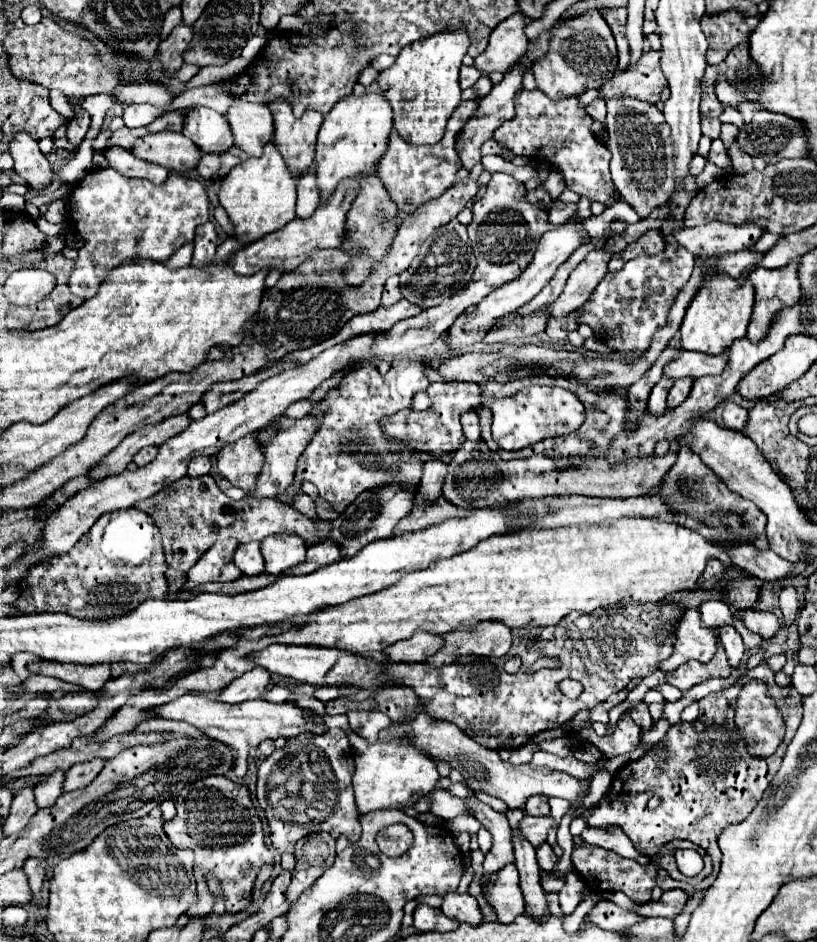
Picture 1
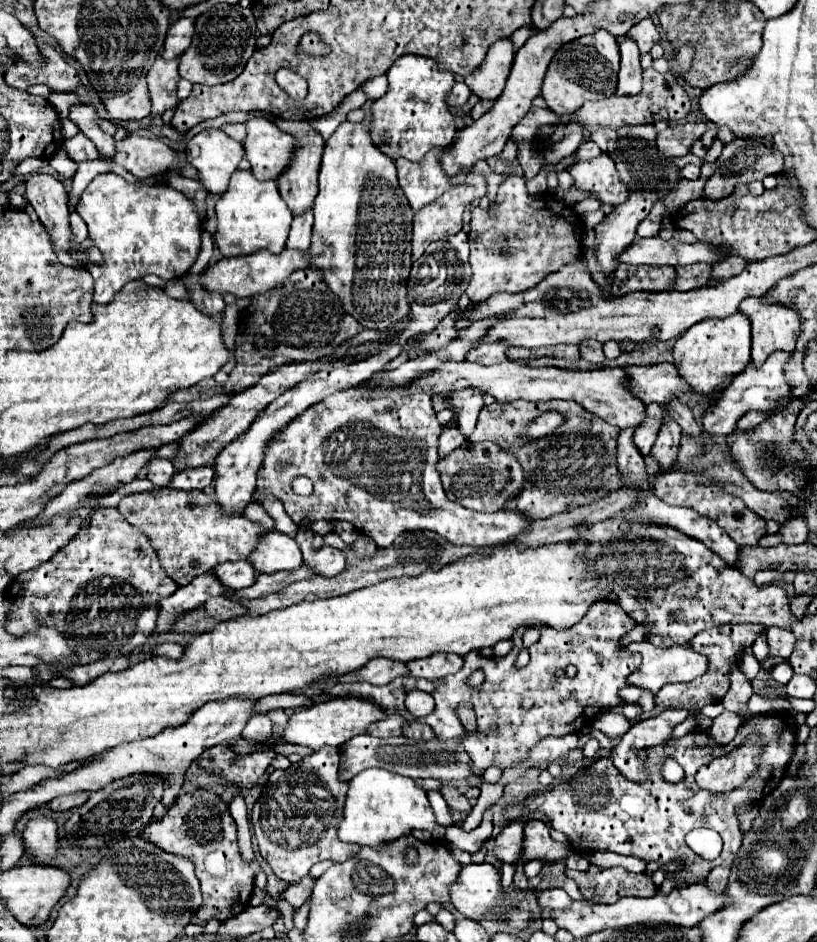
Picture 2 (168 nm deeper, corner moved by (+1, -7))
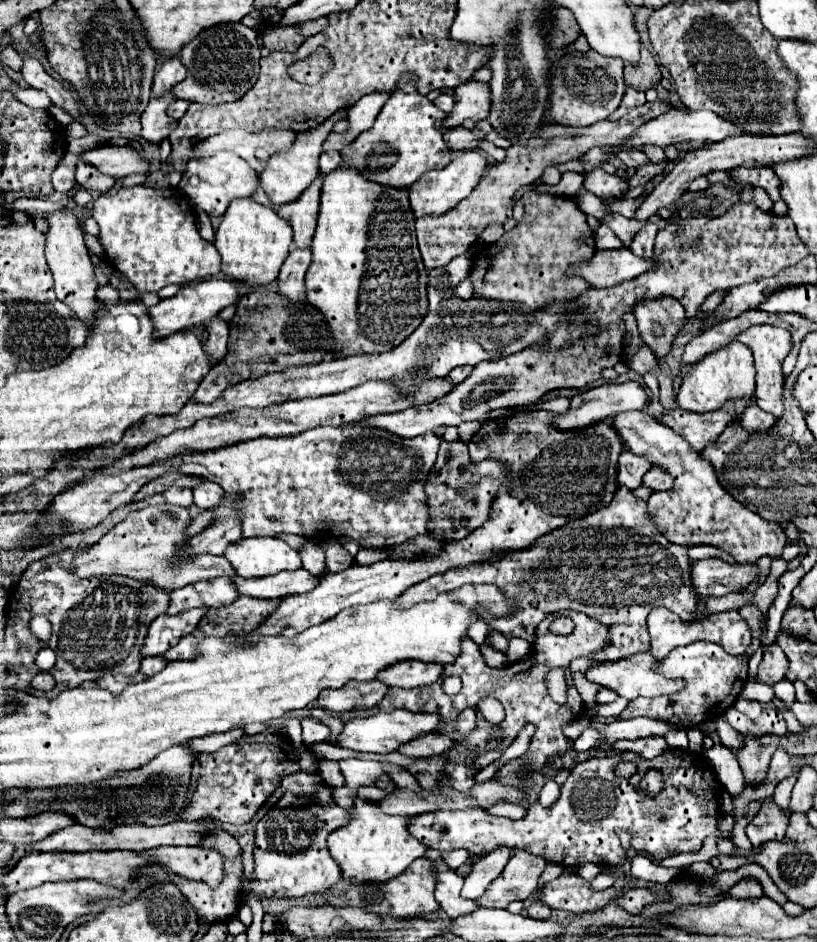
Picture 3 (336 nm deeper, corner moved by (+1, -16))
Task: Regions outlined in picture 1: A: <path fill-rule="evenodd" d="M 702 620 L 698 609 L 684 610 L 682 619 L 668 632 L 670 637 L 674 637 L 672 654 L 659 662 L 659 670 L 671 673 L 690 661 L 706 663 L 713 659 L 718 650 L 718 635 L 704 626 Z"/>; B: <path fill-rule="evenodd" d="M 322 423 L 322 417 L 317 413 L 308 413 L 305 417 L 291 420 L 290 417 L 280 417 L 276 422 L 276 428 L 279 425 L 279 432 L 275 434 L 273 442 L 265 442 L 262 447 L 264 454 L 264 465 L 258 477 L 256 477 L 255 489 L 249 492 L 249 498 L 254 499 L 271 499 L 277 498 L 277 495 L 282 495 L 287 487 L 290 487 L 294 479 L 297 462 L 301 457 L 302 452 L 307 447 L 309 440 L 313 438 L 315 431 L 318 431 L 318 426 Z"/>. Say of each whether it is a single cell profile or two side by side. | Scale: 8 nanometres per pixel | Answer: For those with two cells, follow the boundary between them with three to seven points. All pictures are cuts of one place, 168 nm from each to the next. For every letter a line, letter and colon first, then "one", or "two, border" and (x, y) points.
A: one
B: one

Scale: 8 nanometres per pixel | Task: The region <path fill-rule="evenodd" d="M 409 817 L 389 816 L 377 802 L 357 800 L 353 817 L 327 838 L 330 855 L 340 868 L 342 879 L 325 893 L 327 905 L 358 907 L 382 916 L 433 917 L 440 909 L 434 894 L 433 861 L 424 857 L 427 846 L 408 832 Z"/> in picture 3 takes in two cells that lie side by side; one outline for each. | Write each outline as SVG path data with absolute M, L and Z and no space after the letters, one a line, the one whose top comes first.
M357 800L353 817L327 838L330 855L340 868L342 879L355 885L382 884L401 876L414 860L424 857L427 846L408 832L409 817L389 816L377 802Z
M418 858L402 872L401 876L382 884L355 885L341 879L337 882L337 887L325 893L326 904L333 907L358 907L373 914L405 919L433 917L440 909L440 905L434 894L435 872L432 864L433 861L427 858Z

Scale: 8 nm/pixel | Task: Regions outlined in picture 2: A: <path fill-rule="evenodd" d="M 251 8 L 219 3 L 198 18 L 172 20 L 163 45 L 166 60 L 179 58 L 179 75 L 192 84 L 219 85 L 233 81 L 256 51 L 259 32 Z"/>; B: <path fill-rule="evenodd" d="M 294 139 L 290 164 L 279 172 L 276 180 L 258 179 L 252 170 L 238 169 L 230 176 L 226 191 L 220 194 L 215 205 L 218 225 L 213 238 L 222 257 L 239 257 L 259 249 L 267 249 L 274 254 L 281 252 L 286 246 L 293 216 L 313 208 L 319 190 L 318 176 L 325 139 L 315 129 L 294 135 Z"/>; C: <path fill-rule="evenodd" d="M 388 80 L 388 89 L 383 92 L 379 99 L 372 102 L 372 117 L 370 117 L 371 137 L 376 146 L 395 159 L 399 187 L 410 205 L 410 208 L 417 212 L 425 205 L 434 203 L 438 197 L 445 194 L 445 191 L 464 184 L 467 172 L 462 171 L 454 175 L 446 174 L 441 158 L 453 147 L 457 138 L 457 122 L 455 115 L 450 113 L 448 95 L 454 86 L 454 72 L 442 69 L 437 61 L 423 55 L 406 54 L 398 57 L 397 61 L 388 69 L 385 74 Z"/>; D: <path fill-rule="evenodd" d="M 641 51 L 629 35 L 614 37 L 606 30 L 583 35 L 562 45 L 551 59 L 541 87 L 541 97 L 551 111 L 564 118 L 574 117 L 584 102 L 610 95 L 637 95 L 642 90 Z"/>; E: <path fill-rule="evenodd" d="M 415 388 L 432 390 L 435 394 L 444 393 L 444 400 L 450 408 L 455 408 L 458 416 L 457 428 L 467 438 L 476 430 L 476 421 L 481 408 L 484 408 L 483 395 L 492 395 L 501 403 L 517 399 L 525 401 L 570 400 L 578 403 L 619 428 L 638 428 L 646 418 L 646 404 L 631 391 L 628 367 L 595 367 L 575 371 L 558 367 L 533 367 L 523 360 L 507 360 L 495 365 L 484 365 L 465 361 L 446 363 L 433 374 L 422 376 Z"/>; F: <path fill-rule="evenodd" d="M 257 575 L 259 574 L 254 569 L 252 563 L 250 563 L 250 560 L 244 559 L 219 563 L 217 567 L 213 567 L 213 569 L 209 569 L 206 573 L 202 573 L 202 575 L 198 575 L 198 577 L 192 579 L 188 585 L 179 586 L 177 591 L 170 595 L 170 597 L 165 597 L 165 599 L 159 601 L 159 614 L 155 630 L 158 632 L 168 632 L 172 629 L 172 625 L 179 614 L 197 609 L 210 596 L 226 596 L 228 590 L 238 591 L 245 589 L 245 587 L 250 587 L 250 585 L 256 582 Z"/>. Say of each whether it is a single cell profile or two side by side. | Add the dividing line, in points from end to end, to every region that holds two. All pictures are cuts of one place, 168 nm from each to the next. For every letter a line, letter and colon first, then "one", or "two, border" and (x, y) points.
A: two, border (196, 18), (191, 41), (184, 52), (178, 57)
B: two, border (276, 180), (275, 183), (279, 195), (293, 215)
C: two, border (452, 144), (432, 148), (416, 161), (409, 160), (403, 156), (399, 156), (395, 160)
D: two, border (617, 38), (619, 66), (616, 76), (615, 93)
E: two, border (444, 393), (471, 387), (479, 389), (484, 394)
F: two, border (213, 567), (215, 576), (229, 589)

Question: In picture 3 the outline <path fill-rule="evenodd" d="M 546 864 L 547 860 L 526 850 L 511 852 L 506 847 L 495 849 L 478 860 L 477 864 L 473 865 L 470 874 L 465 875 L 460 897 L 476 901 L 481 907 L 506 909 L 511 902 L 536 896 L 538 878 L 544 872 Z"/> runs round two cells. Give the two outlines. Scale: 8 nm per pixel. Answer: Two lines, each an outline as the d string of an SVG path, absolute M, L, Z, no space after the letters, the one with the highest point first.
M501 847L490 851L474 864L470 874L465 875L460 897L475 901L486 892L493 880L504 871L511 857L510 849Z
M515 850L504 871L488 886L486 892L475 899L481 907L506 909L516 900L536 896L538 878L546 868L547 860L526 850Z

